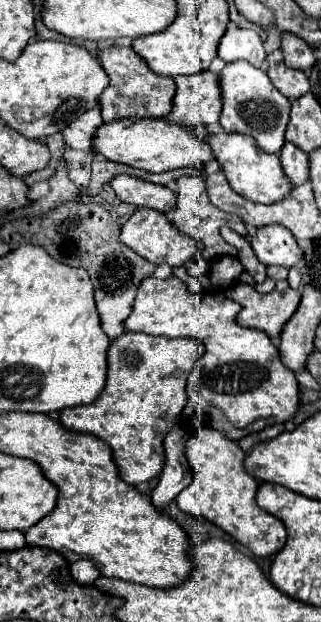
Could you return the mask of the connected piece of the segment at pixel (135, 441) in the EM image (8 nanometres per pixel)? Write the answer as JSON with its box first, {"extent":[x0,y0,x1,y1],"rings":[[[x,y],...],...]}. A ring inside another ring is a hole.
{"extent":[59,331,201,485],"rings":[[[125,331],[121,337],[117,337],[111,347],[109,347],[109,373],[107,373],[107,383],[101,395],[89,403],[89,405],[77,405],[63,409],[59,413],[59,421],[73,431],[79,433],[89,433],[99,439],[103,439],[111,451],[113,451],[113,461],[119,469],[119,477],[129,483],[137,485],[143,481],[149,481],[161,473],[161,467],[165,463],[165,451],[163,451],[163,439],[171,431],[171,427],[177,421],[177,415],[187,403],[185,395],[185,385],[187,377],[199,359],[201,349],[195,339],[169,339],[169,337],[157,337],[157,335],[147,335],[147,333],[129,333]]]}

